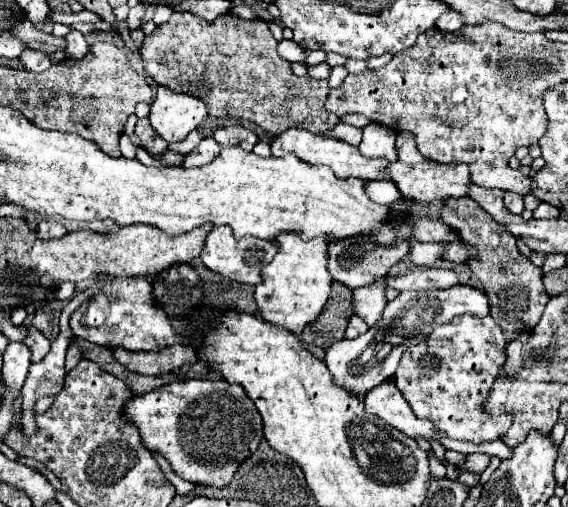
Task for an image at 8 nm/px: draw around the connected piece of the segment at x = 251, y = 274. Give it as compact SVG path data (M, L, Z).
M215 226L207 240L205 240L205 248L201 252L201 260L203 264L229 278L229 280L235 280L235 282L243 282L243 284L259 284L261 278L261 270L273 260L273 256L277 254L277 244L269 242L269 240L257 240L257 242L237 242L231 234L231 228L227 226Z

